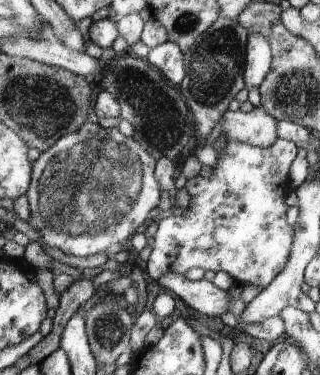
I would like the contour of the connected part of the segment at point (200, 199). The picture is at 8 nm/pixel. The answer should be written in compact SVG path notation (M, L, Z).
M279 139L269 147L253 147L243 142L227 140L218 155L217 166L211 178L188 179L185 190L191 197L187 212L182 216L165 218L159 222L153 234L153 250L147 260L146 277L157 281L163 274L185 275L192 268L206 271L226 272L234 283L243 287L254 285L259 291L266 289L286 269L293 248L293 234L296 233L285 220L289 206L285 204L290 188L289 171L295 160L299 146L293 142Z

